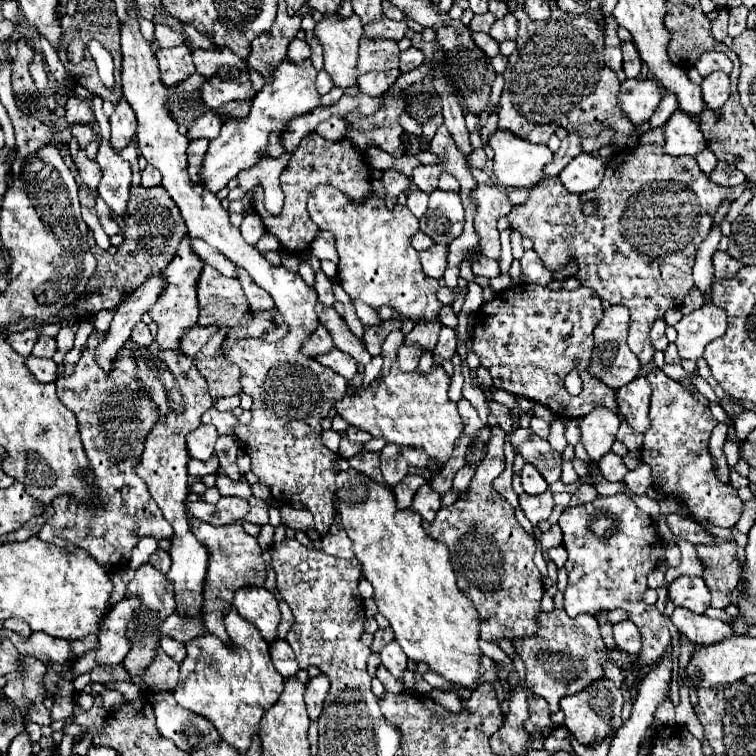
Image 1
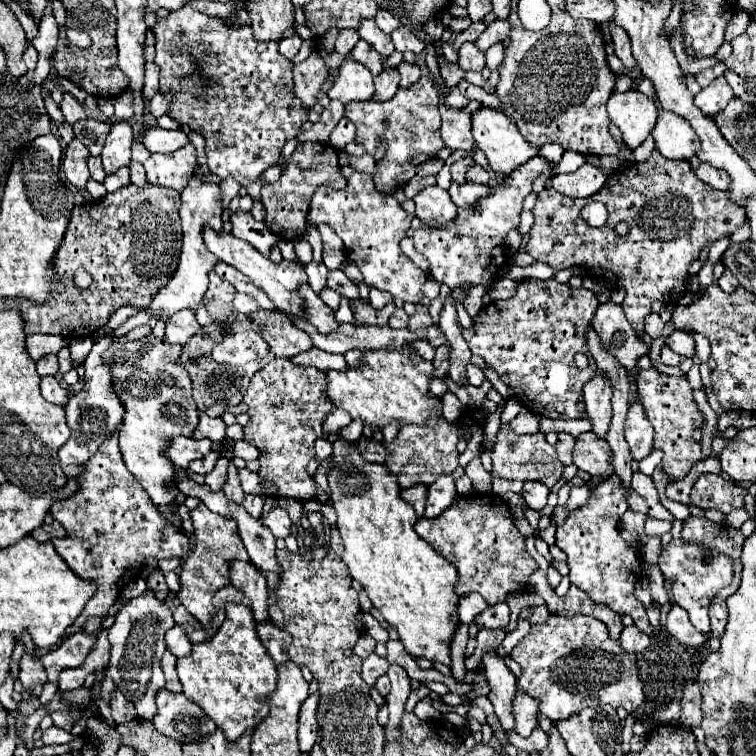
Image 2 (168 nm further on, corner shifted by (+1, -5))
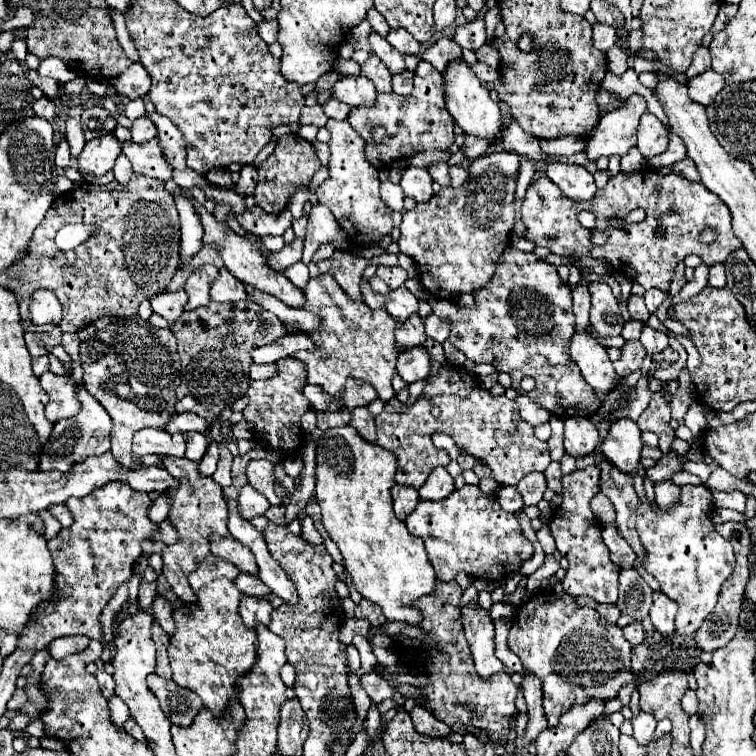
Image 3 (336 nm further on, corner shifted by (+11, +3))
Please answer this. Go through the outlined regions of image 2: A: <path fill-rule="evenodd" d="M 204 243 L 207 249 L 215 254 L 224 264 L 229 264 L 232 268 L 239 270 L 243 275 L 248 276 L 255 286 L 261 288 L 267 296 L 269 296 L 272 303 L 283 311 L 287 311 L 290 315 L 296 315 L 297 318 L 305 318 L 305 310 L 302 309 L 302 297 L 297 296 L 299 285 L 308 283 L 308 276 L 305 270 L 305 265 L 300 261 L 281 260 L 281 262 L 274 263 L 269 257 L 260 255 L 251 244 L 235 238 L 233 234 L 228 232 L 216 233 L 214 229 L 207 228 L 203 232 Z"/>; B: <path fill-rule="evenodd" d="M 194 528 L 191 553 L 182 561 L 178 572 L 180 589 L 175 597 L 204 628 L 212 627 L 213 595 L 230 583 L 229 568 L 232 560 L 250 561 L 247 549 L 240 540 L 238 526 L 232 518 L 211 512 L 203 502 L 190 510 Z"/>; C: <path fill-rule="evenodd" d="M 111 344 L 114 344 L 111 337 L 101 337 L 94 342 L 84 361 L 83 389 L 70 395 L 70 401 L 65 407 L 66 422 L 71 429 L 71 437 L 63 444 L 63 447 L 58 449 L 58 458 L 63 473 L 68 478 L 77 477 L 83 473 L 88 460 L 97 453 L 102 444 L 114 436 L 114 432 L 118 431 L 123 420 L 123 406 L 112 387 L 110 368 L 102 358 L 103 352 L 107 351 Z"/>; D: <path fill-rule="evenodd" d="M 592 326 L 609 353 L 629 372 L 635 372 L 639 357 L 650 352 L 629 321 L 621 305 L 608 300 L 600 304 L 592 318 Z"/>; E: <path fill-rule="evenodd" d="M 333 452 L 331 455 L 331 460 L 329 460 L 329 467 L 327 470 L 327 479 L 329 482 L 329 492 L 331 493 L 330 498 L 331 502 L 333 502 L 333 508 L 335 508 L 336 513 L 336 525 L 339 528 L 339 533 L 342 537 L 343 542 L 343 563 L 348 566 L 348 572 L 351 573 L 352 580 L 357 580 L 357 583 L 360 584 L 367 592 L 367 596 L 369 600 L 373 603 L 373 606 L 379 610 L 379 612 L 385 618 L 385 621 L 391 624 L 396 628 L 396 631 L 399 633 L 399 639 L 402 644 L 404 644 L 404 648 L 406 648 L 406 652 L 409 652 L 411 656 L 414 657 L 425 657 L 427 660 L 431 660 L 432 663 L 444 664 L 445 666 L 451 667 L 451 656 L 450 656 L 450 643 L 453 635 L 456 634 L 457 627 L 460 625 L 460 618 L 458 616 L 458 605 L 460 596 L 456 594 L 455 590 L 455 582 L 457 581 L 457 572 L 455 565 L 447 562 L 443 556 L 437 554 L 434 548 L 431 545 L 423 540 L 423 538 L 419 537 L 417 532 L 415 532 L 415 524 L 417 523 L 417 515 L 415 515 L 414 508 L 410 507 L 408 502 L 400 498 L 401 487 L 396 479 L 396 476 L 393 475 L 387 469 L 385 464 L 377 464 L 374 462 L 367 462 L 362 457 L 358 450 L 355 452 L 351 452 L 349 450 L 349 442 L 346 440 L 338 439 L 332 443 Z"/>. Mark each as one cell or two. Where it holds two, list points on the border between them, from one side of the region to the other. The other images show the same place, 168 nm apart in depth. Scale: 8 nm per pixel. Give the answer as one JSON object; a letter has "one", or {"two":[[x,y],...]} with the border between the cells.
{"A":"one","B":"one","C":"one","D":"one","E":"one"}

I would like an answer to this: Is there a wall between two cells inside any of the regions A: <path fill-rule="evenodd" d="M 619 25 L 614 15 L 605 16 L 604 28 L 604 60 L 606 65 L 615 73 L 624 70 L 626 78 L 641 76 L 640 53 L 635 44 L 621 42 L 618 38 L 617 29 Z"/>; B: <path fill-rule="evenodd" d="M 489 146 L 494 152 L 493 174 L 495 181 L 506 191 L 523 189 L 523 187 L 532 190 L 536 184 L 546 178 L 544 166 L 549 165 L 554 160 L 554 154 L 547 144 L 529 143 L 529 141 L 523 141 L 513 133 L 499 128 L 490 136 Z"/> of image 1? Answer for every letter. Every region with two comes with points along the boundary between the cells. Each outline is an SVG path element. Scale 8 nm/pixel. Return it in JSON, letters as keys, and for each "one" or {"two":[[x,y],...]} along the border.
{"A":{"two":[[621,42],[620,50],[623,69]]},"B":"one"}

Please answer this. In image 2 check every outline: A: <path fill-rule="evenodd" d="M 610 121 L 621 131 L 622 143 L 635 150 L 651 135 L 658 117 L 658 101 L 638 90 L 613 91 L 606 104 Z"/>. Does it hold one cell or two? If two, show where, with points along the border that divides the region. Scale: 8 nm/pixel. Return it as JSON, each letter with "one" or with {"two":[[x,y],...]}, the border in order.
{"A":"one"}

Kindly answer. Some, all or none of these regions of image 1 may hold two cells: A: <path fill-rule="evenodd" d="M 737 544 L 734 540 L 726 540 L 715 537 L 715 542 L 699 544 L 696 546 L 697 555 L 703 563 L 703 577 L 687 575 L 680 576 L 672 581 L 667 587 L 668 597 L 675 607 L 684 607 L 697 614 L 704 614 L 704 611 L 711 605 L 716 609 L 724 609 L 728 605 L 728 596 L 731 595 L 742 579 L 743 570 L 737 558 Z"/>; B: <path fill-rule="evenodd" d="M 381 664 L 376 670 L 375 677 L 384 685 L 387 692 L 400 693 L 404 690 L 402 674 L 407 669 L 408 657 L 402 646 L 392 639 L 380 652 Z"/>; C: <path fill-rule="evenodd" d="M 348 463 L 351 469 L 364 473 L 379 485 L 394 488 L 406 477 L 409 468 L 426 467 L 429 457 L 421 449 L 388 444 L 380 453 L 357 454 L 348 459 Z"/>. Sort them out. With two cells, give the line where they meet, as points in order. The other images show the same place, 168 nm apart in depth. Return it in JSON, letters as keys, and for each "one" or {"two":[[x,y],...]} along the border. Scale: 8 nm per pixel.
{"A":{"two":[[703,577],[703,581],[710,594],[711,604]]},"B":{"two":[[380,664],[383,664],[395,676],[401,679]]},"C":{"two":[[379,453],[378,462],[382,479],[389,486]]}}

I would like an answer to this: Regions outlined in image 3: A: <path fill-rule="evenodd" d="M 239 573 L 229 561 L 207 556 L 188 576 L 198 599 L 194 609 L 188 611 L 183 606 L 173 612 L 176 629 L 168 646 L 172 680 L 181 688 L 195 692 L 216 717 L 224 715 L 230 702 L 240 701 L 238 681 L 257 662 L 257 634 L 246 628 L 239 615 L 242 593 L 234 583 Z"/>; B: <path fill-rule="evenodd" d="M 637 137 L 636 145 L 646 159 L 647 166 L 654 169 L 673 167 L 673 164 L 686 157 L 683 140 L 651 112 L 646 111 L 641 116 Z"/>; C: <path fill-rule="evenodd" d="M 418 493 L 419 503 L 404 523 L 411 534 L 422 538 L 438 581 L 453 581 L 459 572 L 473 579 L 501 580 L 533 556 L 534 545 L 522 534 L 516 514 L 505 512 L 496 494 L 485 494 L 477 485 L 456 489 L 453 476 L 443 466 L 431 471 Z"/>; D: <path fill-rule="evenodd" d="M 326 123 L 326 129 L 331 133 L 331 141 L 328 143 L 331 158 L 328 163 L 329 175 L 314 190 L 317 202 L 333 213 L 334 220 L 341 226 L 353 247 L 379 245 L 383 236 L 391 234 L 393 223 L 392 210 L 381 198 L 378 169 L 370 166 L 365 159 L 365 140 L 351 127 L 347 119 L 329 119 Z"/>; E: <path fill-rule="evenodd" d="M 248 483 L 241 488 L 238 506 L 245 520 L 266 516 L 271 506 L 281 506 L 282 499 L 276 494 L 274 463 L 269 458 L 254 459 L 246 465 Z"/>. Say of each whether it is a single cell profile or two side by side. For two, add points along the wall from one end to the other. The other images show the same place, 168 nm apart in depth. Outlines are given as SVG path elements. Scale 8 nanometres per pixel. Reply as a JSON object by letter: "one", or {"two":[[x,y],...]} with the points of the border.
{"A":"one","B":{"two":[[671,132],[669,134],[668,146],[660,153],[646,159]]},"C":{"two":[[455,489],[443,499],[420,500]]},"D":"one","E":{"two":[[247,483],[256,491],[259,491],[272,505]]}}

